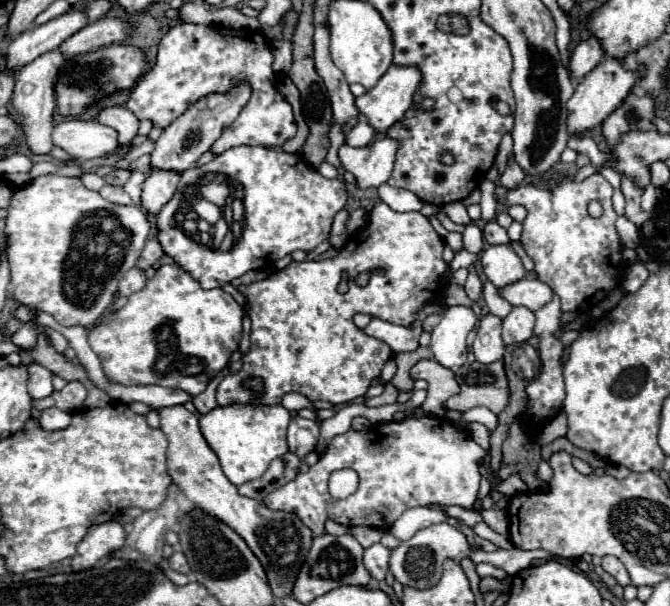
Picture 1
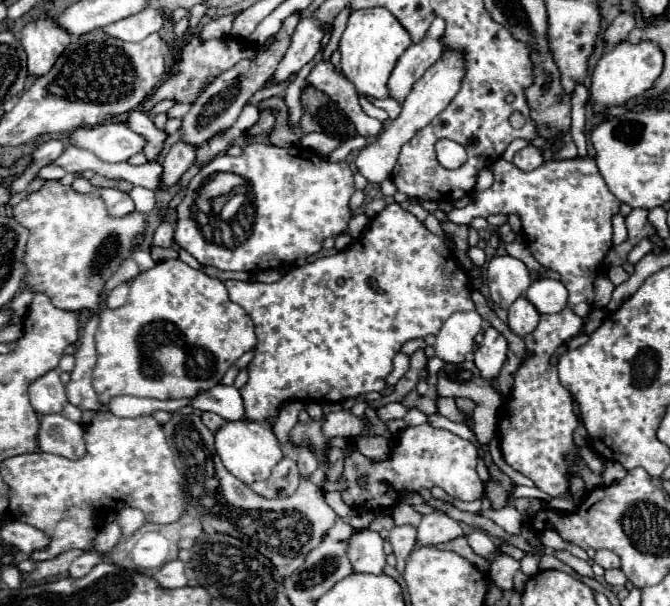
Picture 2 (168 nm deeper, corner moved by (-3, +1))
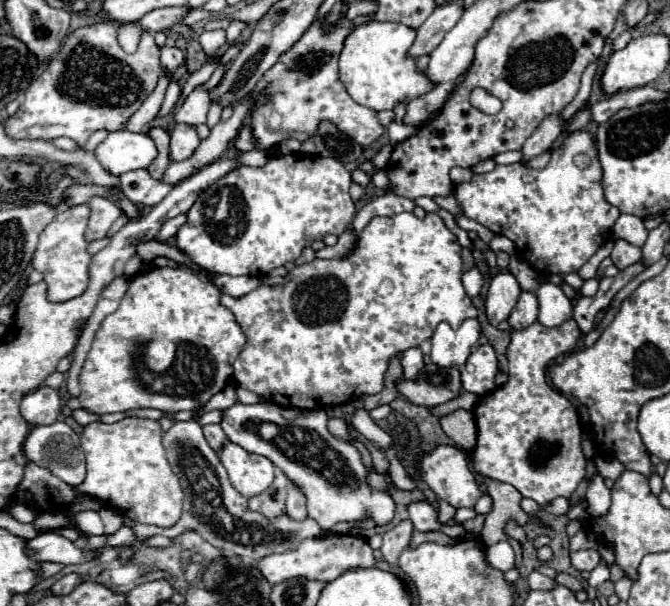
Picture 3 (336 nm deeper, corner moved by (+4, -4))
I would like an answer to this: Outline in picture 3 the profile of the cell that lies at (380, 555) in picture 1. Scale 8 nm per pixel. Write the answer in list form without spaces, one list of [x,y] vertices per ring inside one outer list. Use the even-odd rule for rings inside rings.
[[[328,535],[328,537],[314,537],[314,539],[304,539],[296,549],[284,551],[284,553],[272,553],[262,557],[256,563],[256,569],[266,577],[270,585],[282,583],[292,577],[306,577],[310,581],[322,581],[330,583],[338,575],[342,575],[346,569],[356,569],[356,567],[374,567],[374,553],[368,545],[366,539],[356,537],[356,535]]]

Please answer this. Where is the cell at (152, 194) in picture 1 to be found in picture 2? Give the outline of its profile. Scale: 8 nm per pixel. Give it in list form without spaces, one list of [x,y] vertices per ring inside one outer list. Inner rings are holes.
[[[177,142],[169,150],[165,160],[161,162],[163,174],[161,174],[159,190],[167,190],[167,188],[175,186],[179,182],[179,178],[183,176],[183,172],[191,166],[193,160],[195,160],[195,148],[193,146],[185,146],[185,142]]]

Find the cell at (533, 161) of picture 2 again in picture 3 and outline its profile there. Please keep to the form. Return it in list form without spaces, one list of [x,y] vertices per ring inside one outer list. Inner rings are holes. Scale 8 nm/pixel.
[[[548,115],[538,125],[538,129],[530,135],[530,139],[524,143],[524,147],[522,147],[524,159],[536,157],[540,153],[546,153],[552,147],[552,143],[562,135],[562,127],[564,127],[562,115]]]

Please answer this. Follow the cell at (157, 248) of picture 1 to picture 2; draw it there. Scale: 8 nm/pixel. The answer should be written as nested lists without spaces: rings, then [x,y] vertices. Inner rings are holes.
[[[161,222],[159,228],[153,234],[153,246],[161,246],[161,248],[169,248],[171,240],[173,240],[173,226],[167,222]]]

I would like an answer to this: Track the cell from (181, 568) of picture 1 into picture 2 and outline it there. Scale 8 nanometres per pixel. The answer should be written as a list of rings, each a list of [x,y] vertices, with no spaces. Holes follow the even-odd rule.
[[[171,560],[171,562],[163,564],[153,574],[153,578],[163,588],[181,588],[181,586],[187,586],[187,582],[189,582],[189,578],[185,574],[185,562],[181,562],[181,560]]]

